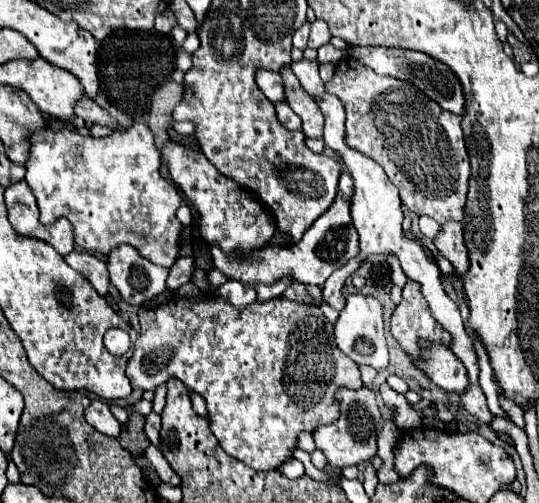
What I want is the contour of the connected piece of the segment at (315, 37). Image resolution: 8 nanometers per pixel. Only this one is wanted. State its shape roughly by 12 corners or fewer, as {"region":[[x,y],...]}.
{"region":[[323,19],[311,23],[307,47],[319,49],[331,39]]}

